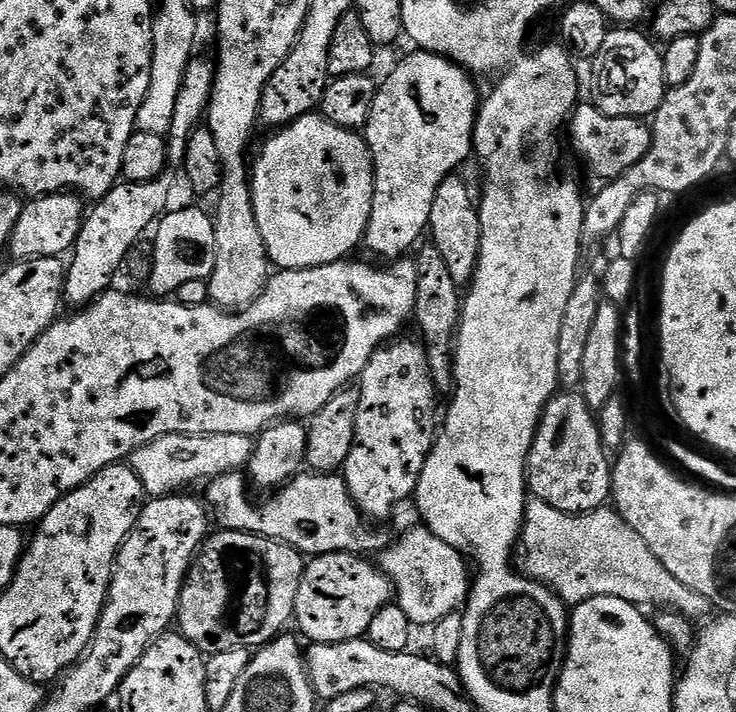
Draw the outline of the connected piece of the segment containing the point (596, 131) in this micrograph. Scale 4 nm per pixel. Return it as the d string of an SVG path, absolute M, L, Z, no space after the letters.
M577 103L576 111L567 125L567 135L572 135L572 148L580 155L582 163L588 167L588 184L592 192L610 186L635 166L650 150L652 140L651 127L641 118L610 118L596 108L595 103Z

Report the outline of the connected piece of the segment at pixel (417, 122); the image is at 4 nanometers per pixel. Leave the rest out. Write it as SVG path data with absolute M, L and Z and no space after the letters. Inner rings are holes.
M412 50L377 87L368 124L362 130L364 139L368 141L372 169L376 175L372 217L364 231L362 244L374 255L381 256L384 259L381 261L395 262L421 243L420 235L428 232L430 210L434 210L438 186L442 186L444 179L459 169L456 167L467 156L473 155L472 135L476 129L476 113L480 111L482 96L476 93L476 84L471 79L475 80L460 65L444 56Z

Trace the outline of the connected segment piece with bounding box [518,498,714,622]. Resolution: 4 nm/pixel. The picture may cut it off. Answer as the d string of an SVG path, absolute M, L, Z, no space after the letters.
M529 499L528 509L524 512L524 529L520 532L518 552L519 555L520 552L524 555L523 571L539 584L551 588L569 606L581 604L590 598L609 596L622 598L637 606L649 604L655 610L673 610L693 622L703 621L714 612L710 598L705 598L698 594L698 590L690 590L690 586L678 582L678 578L674 578L674 574L670 574L670 570L666 570L666 566L662 566L662 562L654 558L650 546L646 546L646 542L642 542L642 538L638 538L638 534L630 530L620 513L608 506L596 508L592 512L580 512L575 516L569 512L554 510L554 506L541 500Z

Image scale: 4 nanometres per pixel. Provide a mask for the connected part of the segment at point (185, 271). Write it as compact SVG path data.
M180 208L160 217L155 225L156 236L152 240L152 273L147 287L152 287L157 297L168 298L176 293L178 286L195 280L209 280L214 274L216 243L214 242L215 219L200 208Z

